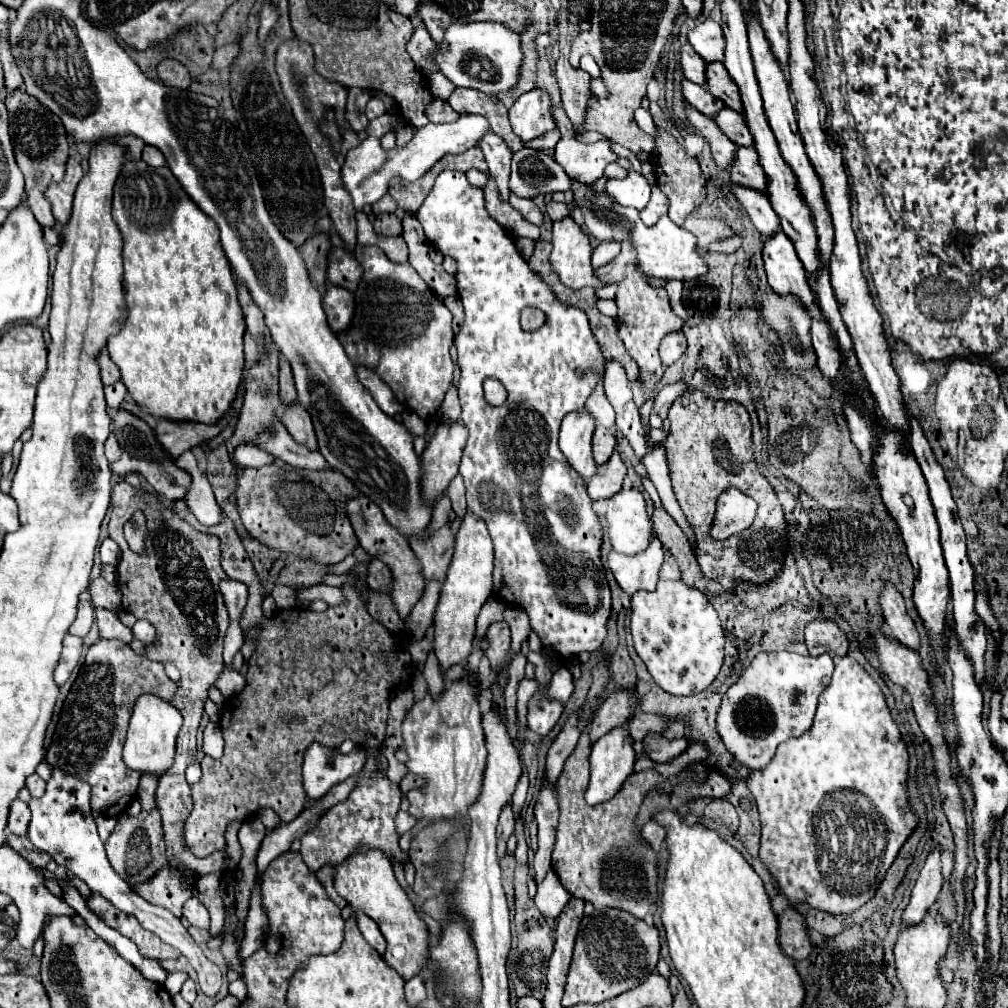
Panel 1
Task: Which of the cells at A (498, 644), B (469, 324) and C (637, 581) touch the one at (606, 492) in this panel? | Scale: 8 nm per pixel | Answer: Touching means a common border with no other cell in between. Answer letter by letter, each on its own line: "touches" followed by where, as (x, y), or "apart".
A: apart
B: touches (587, 493)
C: apart

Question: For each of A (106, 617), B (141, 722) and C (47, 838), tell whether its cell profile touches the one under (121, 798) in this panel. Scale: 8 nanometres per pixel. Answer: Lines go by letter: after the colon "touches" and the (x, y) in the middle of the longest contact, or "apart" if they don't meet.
A: touches (116, 638)
B: touches (128, 726)
C: touches (78, 779)

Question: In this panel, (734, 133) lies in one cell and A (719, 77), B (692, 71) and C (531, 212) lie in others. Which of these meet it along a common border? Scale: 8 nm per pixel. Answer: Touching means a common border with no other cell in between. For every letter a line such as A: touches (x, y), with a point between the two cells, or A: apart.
A: touches (733, 109)
B: apart
C: apart

